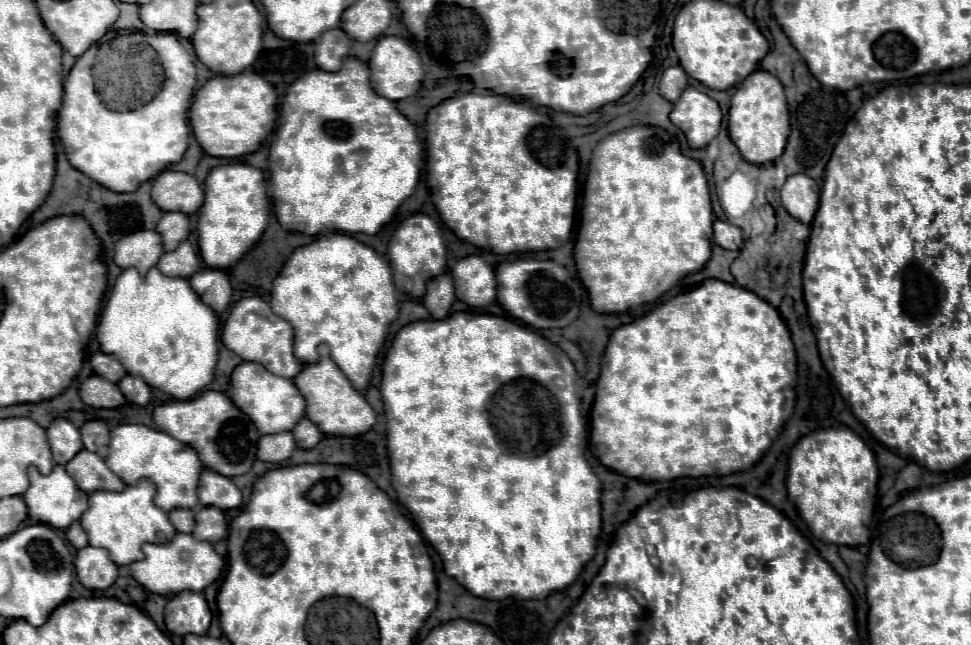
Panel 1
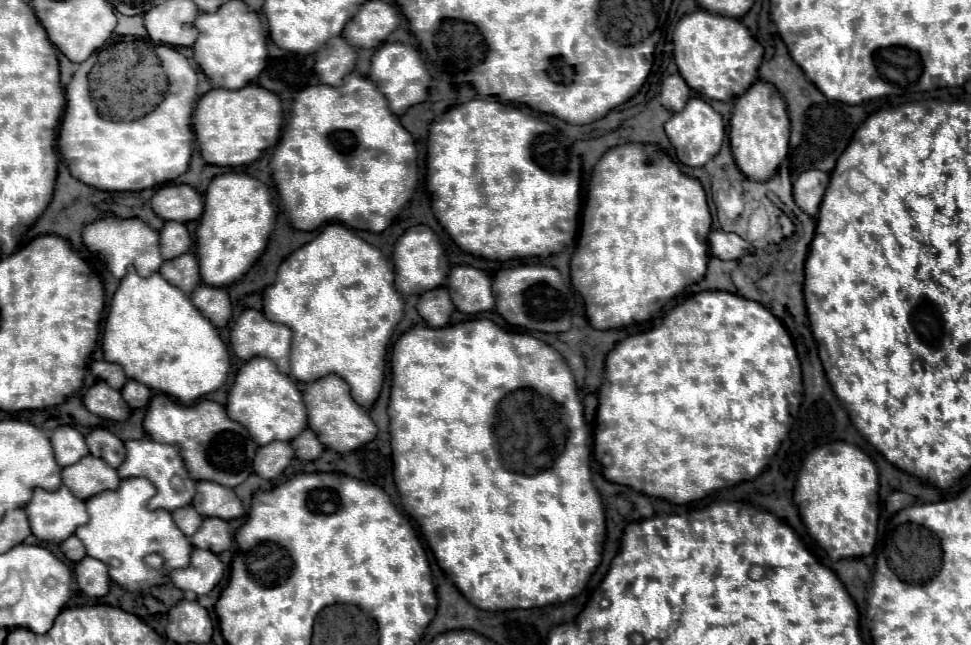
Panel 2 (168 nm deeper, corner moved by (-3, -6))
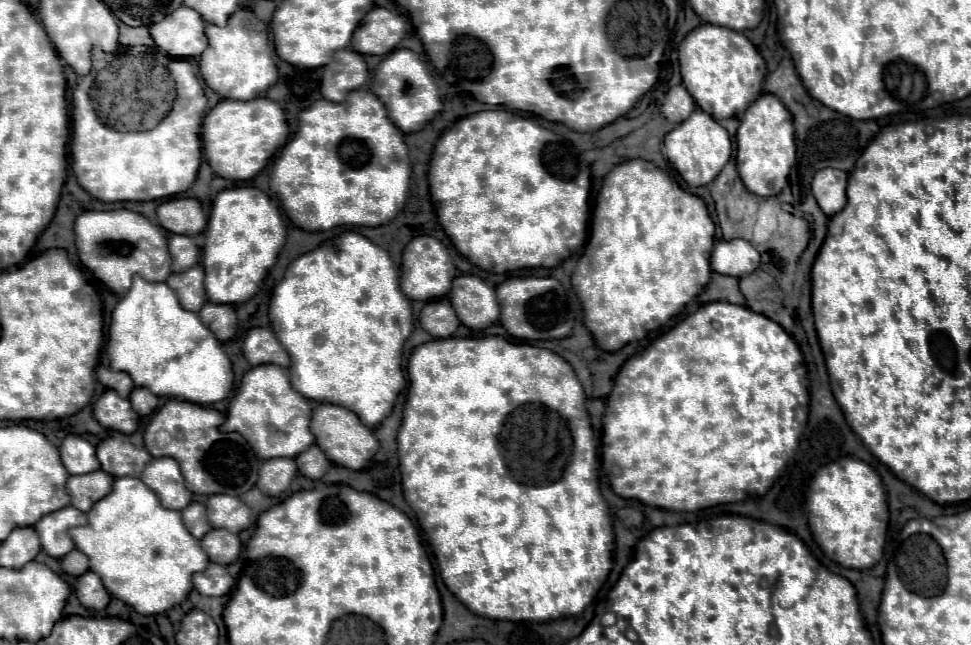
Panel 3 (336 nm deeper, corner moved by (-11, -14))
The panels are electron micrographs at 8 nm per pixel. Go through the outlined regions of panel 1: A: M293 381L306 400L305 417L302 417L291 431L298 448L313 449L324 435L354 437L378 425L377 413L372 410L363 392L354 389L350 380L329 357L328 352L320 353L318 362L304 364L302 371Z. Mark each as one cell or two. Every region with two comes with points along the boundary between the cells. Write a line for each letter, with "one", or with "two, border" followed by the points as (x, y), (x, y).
A: two, border (305, 417), (307, 416), (324, 434)

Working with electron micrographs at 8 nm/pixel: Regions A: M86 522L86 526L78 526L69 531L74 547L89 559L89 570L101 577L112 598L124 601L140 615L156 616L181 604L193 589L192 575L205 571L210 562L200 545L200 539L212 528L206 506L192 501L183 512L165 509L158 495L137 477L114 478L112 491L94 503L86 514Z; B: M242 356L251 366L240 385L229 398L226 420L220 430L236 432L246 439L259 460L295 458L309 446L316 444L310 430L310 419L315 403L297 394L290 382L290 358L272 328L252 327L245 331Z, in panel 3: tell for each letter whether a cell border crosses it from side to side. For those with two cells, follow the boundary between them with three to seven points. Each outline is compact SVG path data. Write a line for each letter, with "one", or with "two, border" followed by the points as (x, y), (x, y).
A: two, border (182, 512), (181, 519), (185, 528), (199, 540)
B: two, border (251, 367), (261, 363), (274, 363), (287, 368)

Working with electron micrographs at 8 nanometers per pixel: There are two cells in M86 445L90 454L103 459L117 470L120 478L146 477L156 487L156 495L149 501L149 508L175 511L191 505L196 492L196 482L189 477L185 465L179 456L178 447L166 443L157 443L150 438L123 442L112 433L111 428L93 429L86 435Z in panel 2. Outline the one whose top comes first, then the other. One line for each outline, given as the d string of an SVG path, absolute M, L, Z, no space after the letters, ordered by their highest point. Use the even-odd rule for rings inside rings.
M111 428L93 429L86 435L86 445L90 454L103 459L106 463L115 470L118 470L123 464L126 456L125 442L112 433Z
M150 438L125 442L126 456L118 467L120 478L146 477L156 487L156 495L149 501L149 508L175 511L191 505L196 492L196 482L189 477L185 465L179 456L178 447L166 443L157 443Z

